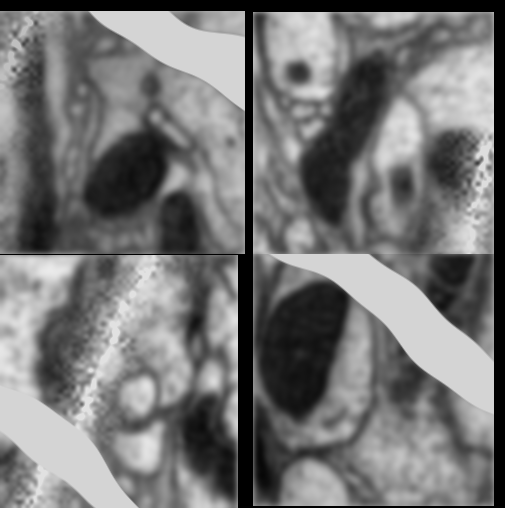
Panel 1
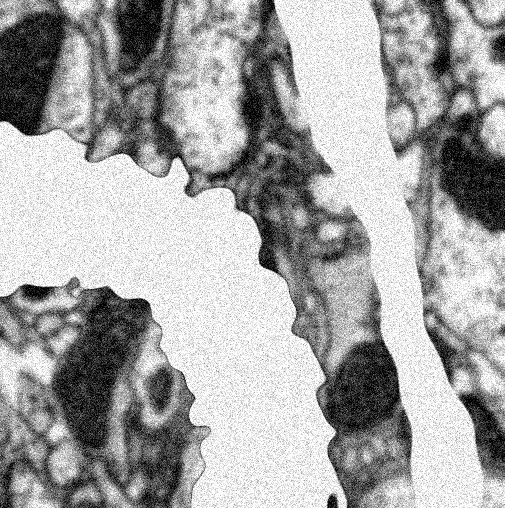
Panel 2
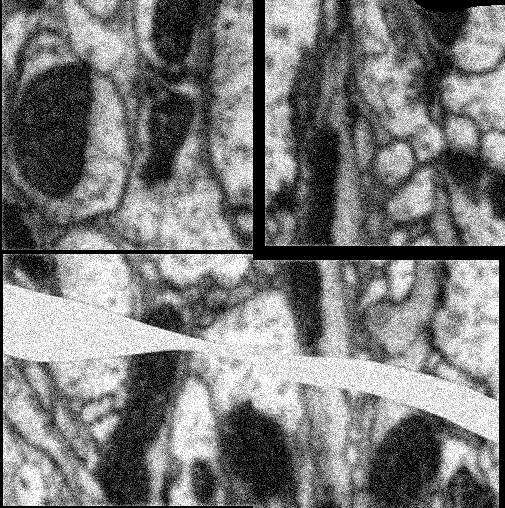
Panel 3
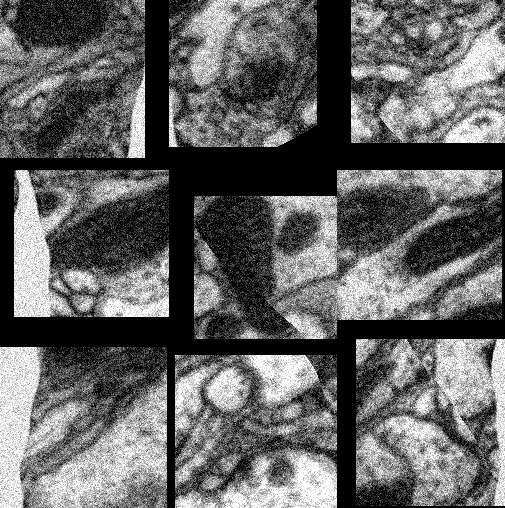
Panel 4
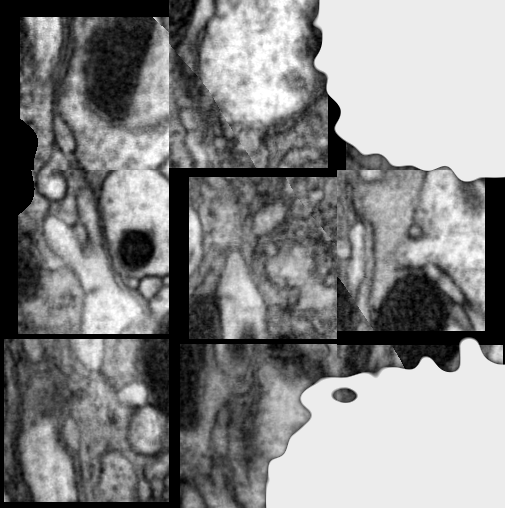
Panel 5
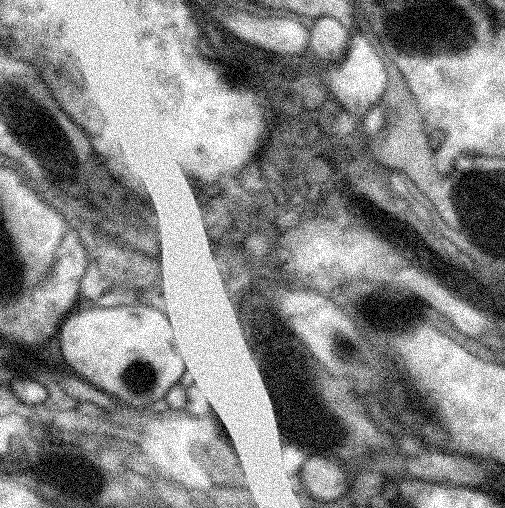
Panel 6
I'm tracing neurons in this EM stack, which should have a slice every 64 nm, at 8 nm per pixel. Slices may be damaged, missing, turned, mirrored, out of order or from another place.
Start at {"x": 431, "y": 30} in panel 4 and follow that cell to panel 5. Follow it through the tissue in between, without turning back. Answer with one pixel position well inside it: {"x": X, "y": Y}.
{"x": 293, "y": 267}

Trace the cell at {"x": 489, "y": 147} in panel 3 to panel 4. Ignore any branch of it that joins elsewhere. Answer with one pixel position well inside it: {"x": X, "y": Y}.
{"x": 201, "y": 292}

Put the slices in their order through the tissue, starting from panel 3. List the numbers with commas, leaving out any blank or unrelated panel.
3, 1, 2, 6, 5, 4

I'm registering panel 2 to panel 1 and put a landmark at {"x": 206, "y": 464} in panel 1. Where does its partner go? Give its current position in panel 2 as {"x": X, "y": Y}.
{"x": 461, "y": 179}

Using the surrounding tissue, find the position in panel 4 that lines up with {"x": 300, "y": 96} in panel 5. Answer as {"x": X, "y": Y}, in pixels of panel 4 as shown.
{"x": 291, "y": 460}

